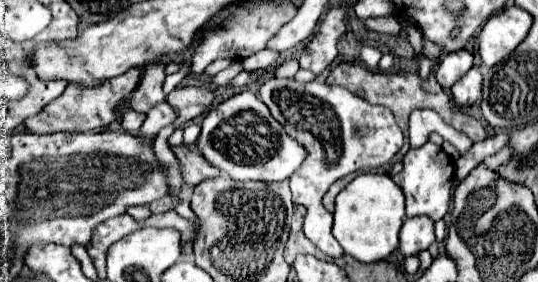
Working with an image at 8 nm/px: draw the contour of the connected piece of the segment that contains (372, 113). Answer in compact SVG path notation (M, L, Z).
M270 77L258 95L272 117L284 127L286 135L302 143L308 153L304 163L290 177L292 201L308 209L304 219L306 237L328 257L342 257L344 249L332 235L332 215L324 209L322 197L340 177L390 163L402 147L402 131L392 111L382 105L372 105L344 87L328 87L320 81L296 83L294 79Z

